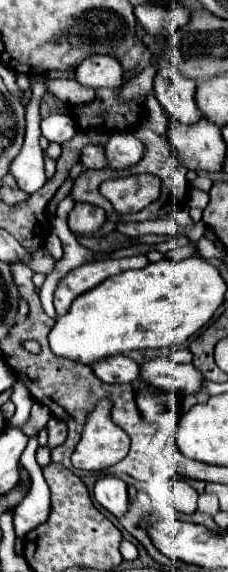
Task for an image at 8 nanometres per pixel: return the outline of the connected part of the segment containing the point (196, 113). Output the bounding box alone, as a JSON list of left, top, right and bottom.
[154,66,200,126]

